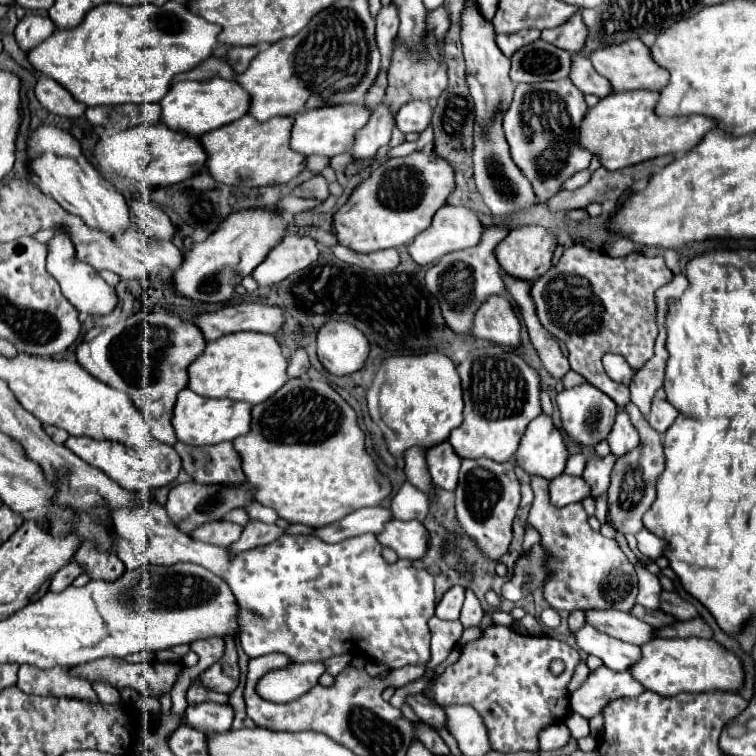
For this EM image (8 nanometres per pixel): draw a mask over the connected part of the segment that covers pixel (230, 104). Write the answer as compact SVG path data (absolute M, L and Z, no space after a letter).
M206 79L206 81L182 81L176 83L166 97L160 101L162 105L162 123L176 129L184 131L190 135L204 135L212 129L218 129L222 125L228 125L242 115L248 113L248 91L244 91L236 79Z

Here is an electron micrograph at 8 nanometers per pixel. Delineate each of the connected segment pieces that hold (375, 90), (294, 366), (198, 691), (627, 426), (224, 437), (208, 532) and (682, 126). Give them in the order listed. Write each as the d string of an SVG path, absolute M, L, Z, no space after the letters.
M380 71L378 77L376 77L376 83L374 83L374 85L370 87L370 91L368 91L368 99L366 99L366 103L368 103L370 109L376 109L376 107L382 103L384 93L386 93L386 85L388 85L388 81L386 81L386 73Z
M296 349L294 357L290 359L290 365L288 365L288 377L290 379L296 379L296 377L306 377L306 371L310 369L310 361L308 361L308 355L304 349Z
M196 679L196 681L192 681L192 685L190 685L188 691L186 691L186 701L188 701L190 705L202 703L202 701L228 703L228 695L224 695L224 693L216 693L216 691L208 691L206 687L202 687L200 679Z
M618 411L612 433L608 435L608 445L616 457L628 453L638 445L638 431L632 427L626 411Z
M190 389L178 393L178 401L174 407L172 425L176 429L176 437L188 445L216 445L222 441L232 441L250 431L250 411L252 405L244 401L232 399L208 399L196 395Z
M212 521L212 523L204 523L204 527L196 527L196 531L192 531L190 535L192 539L200 539L204 543L228 547L240 537L240 533L242 533L242 525L238 523Z
M626 91L610 93L600 103L586 111L584 123L580 123L580 147L588 149L600 159L606 171L618 171L660 155L686 153L700 143L700 139L714 129L714 121L702 115L688 117L660 117L654 113L658 101L656 91Z

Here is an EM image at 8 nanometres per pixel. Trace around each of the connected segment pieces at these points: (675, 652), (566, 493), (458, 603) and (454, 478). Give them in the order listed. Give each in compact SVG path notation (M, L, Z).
M652 639L644 643L640 663L632 663L628 669L644 689L654 691L662 697L672 697L682 691L686 693L706 693L706 691L738 691L744 683L744 673L740 659L720 647L716 641L710 639Z
M562 473L550 481L548 495L550 495L552 505L566 507L570 503L578 503L584 497L588 497L588 485L584 483L582 477L570 477L570 475Z
M454 585L452 589L448 589L442 597L442 601L436 605L436 617L438 619L446 619L446 621L456 621L460 617L460 609L464 603L464 587Z
M448 441L432 447L426 451L426 467L430 479L436 487L454 491L458 485L458 471L460 471L460 457L452 449Z

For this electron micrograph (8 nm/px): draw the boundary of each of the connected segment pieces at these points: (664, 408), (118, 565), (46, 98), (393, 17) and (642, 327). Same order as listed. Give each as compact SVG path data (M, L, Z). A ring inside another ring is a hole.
M654 399L652 401L652 409L650 409L650 415L648 415L648 423L658 431L658 433L664 433L678 417L678 411L668 403L668 401L660 401L660 399Z
M82 543L74 555L74 561L78 561L80 565L86 567L86 573L92 579L106 579L106 581L114 581L118 579L126 567L124 563L116 557L116 553L112 551L100 551L96 547L96 543Z
M38 77L34 95L44 109L48 109L56 115L80 117L86 111L84 103L78 103L76 99L72 99L72 95L64 87L60 87L56 81L52 81L50 77Z
M394 3L390 5L382 5L382 9L376 15L376 41L378 41L378 49L382 53L382 69L388 71L390 65L390 55L392 55L392 47L394 47L394 39L398 35L398 7Z
M574 245L564 251L556 267L532 283L532 299L540 323L568 349L572 371L606 393L618 409L624 409L630 403L630 391L606 375L600 359L604 353L620 353L634 369L642 369L652 359L658 335L654 293L670 281L672 271L660 255L608 257L608 253Z

